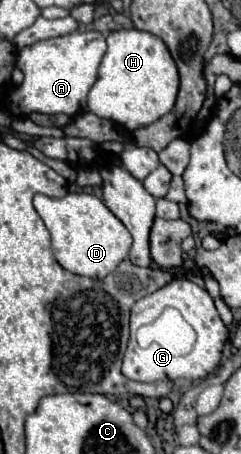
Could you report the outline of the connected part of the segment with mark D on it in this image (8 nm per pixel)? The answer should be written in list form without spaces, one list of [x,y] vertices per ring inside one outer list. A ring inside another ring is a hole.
[[[74,191],[62,199],[52,199],[36,193],[34,209],[52,235],[52,251],[56,261],[66,271],[92,279],[104,279],[122,259],[128,257],[132,245],[130,231],[96,195]]]

